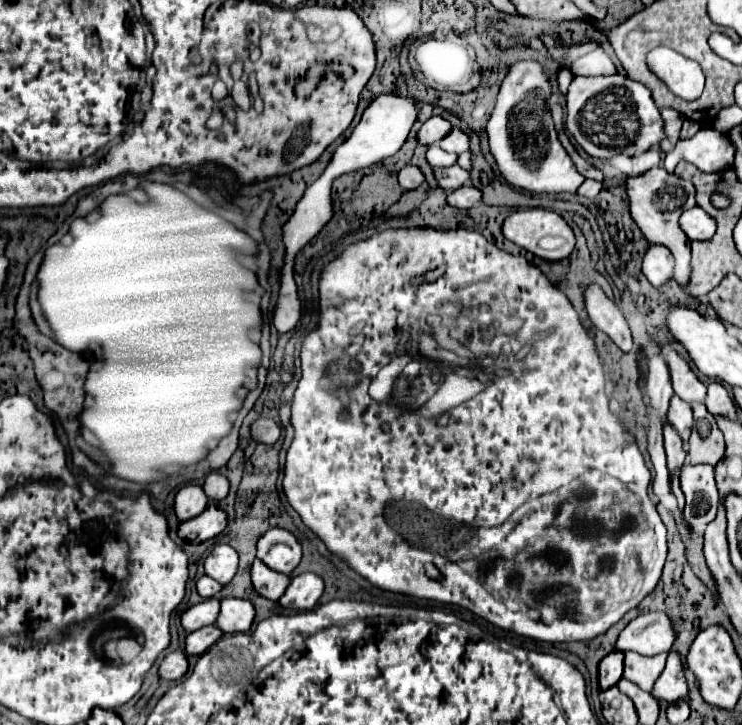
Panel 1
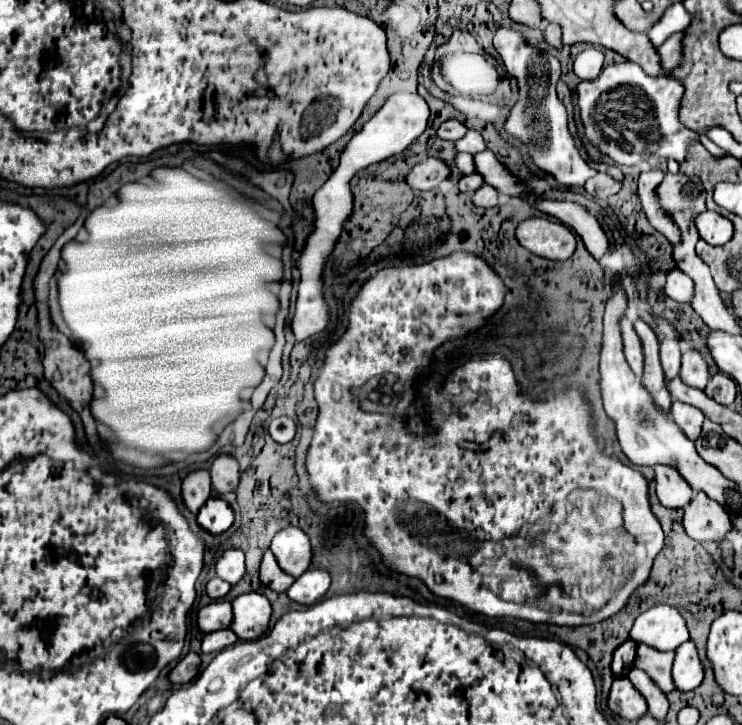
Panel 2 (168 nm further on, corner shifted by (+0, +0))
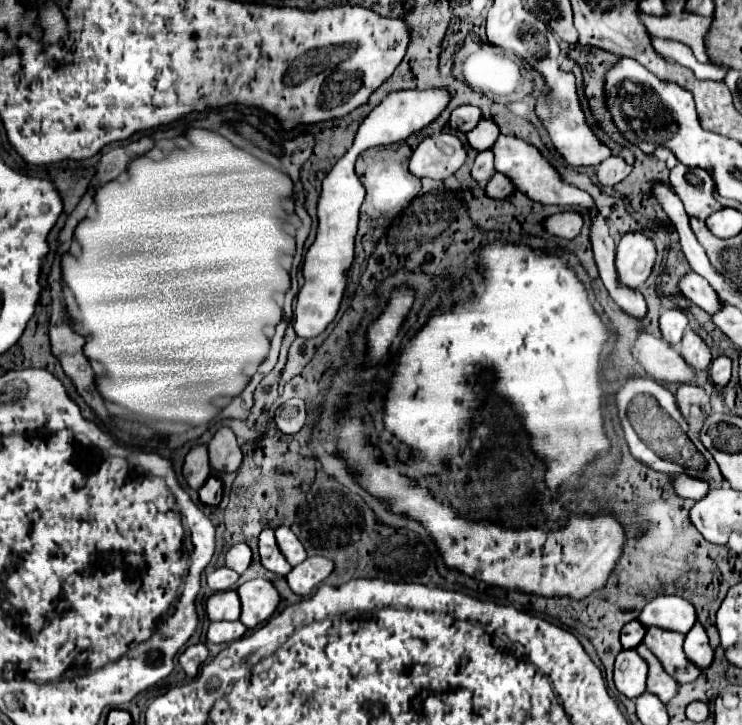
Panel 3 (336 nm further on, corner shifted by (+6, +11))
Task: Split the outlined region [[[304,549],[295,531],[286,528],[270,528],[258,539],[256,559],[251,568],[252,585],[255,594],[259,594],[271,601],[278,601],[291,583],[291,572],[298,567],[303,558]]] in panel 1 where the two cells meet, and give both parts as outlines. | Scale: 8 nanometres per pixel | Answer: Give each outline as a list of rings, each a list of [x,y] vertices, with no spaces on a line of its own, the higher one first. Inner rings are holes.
[[[270,528],[258,539],[256,558],[265,562],[267,567],[291,575],[303,558],[304,549],[295,531],[286,528]]]
[[[256,558],[251,568],[251,579],[255,594],[259,594],[271,601],[278,601],[287,590],[292,578],[273,571],[273,569],[265,565],[265,562]]]

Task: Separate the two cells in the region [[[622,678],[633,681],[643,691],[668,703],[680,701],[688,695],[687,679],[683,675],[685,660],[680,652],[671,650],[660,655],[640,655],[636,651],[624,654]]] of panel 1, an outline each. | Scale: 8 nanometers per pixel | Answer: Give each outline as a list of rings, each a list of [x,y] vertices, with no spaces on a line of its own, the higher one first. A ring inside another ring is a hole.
[[[671,650],[668,652],[665,669],[661,676],[657,678],[651,694],[658,700],[666,700],[668,703],[680,701],[688,695],[687,679],[683,675],[685,660],[680,652]]]
[[[626,651],[624,654],[624,670],[622,678],[633,681],[643,691],[652,692],[657,678],[665,669],[668,652],[660,655],[640,655],[636,651]]]

